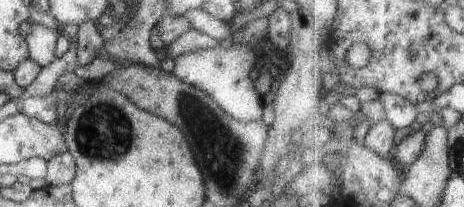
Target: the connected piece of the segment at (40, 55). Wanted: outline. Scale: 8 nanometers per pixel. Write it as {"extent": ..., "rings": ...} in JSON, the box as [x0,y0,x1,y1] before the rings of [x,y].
{"extent":[24,24,58,67],"rings":[[[37,24],[31,25],[24,38],[28,59],[39,67],[49,65],[56,58],[54,49],[58,38],[57,29],[49,29]]]}

